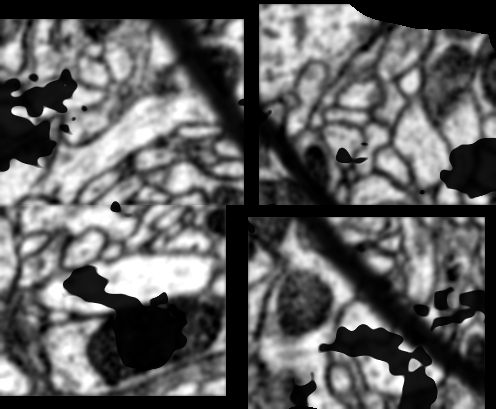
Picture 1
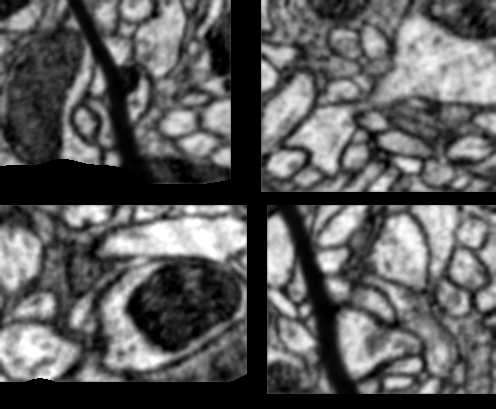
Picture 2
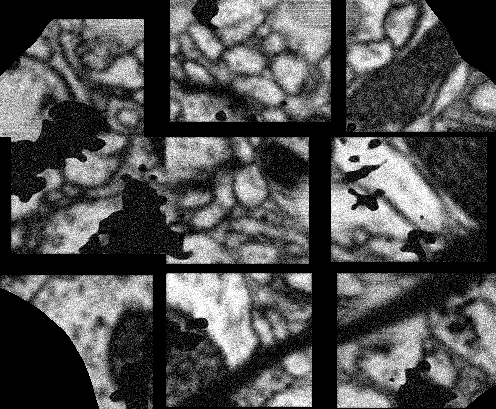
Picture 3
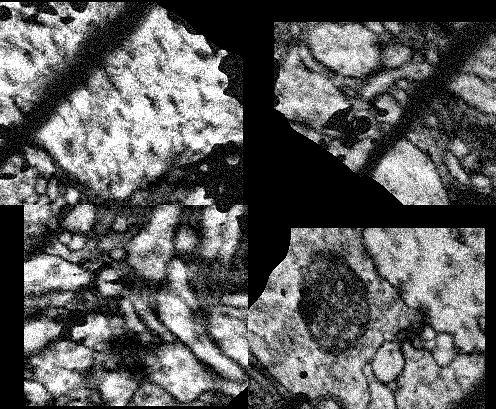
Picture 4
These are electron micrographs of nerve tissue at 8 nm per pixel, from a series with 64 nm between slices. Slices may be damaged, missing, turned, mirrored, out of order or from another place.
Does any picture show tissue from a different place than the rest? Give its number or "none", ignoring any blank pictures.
4

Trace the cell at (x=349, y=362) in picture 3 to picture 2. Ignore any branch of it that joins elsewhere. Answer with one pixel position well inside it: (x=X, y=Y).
(x=374, y=122)

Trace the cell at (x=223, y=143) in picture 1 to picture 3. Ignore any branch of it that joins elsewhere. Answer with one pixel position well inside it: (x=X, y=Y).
(x=257, y=258)

